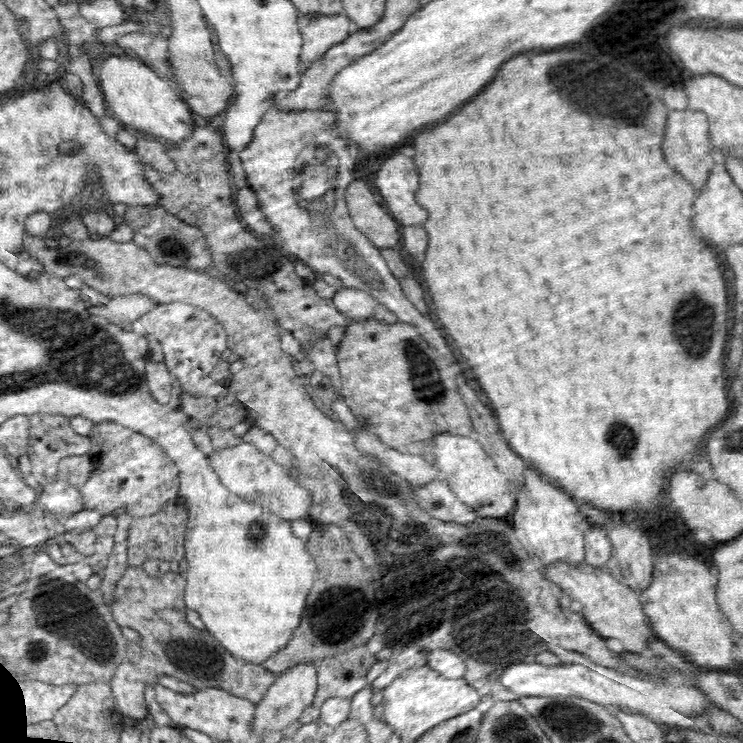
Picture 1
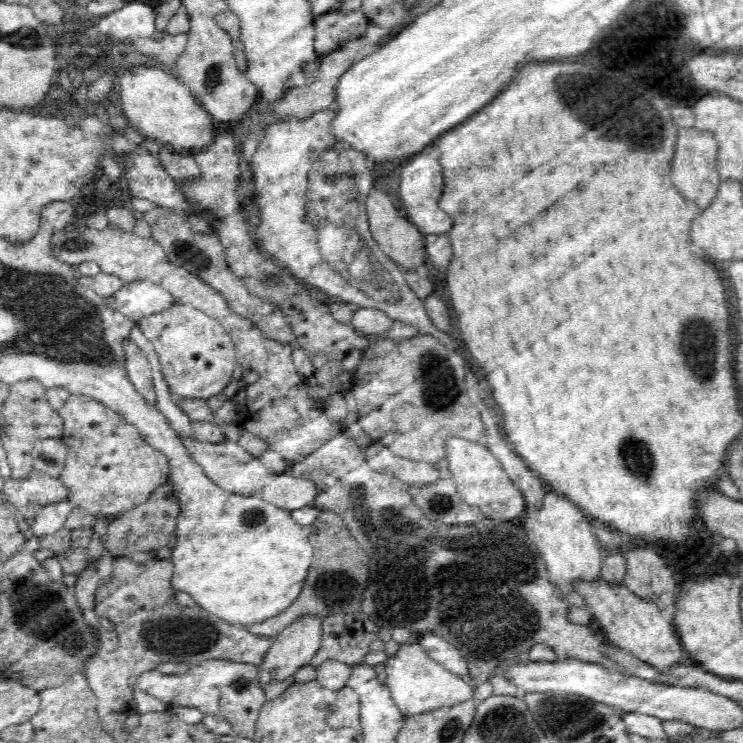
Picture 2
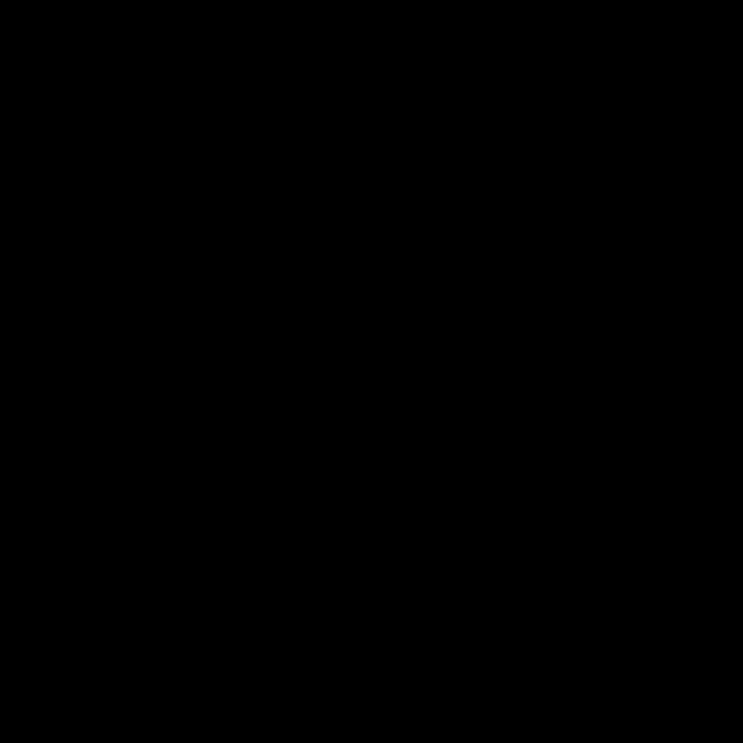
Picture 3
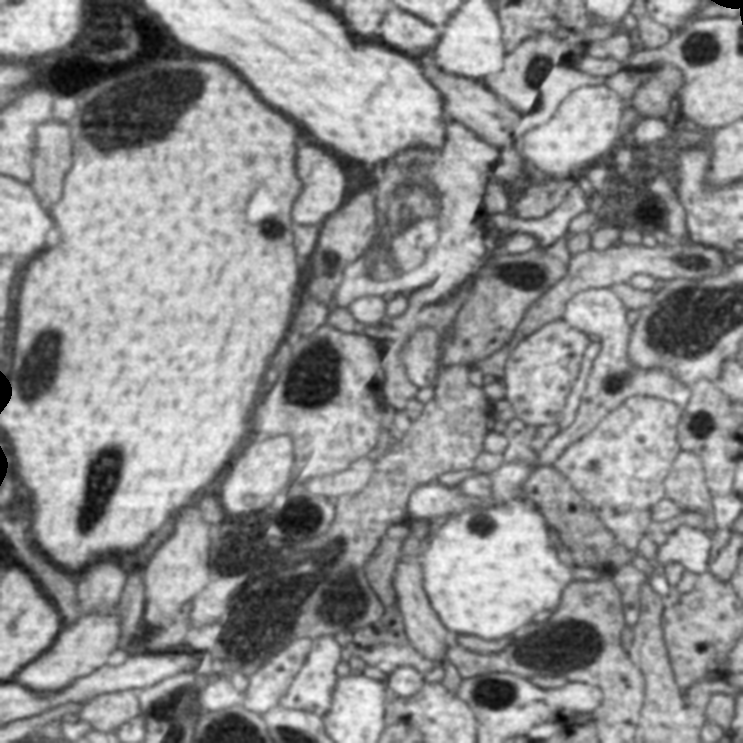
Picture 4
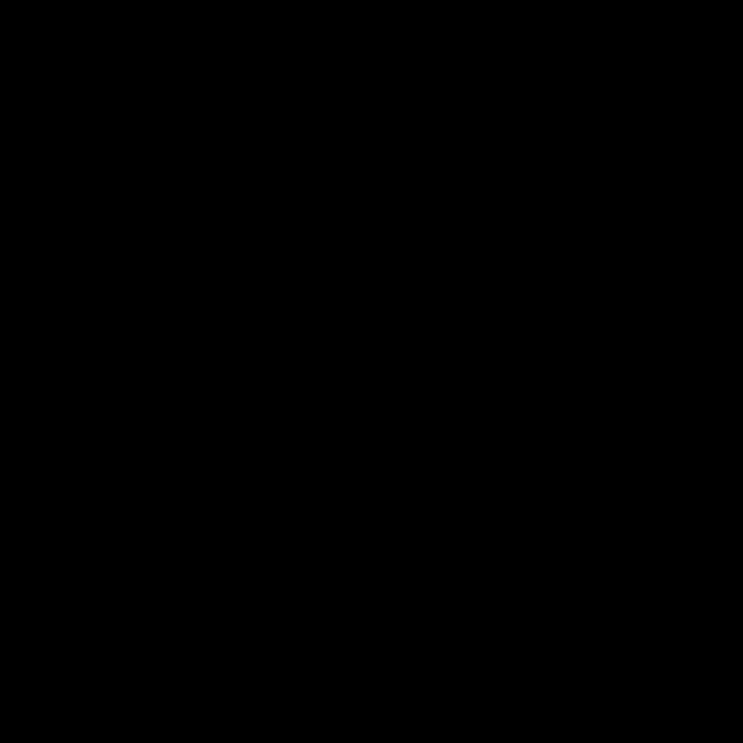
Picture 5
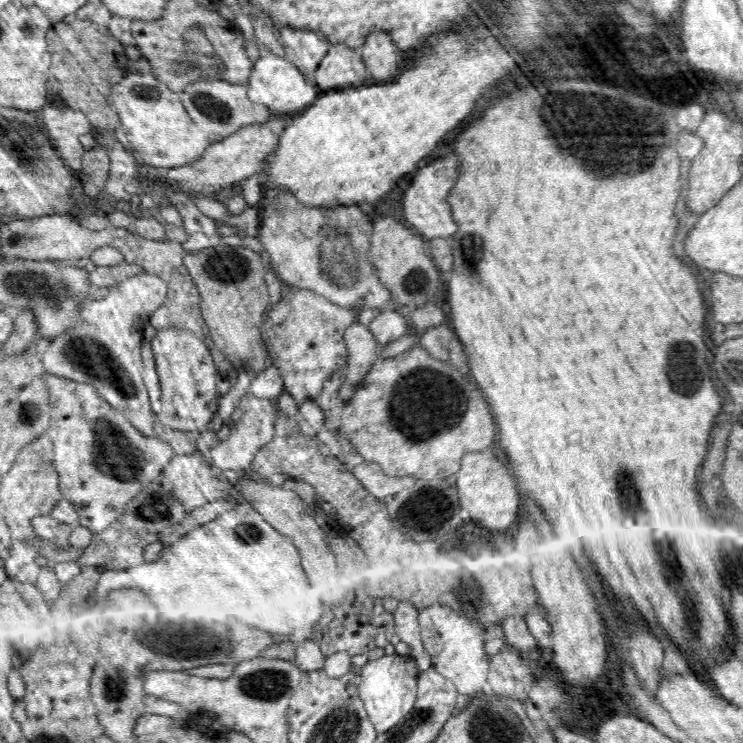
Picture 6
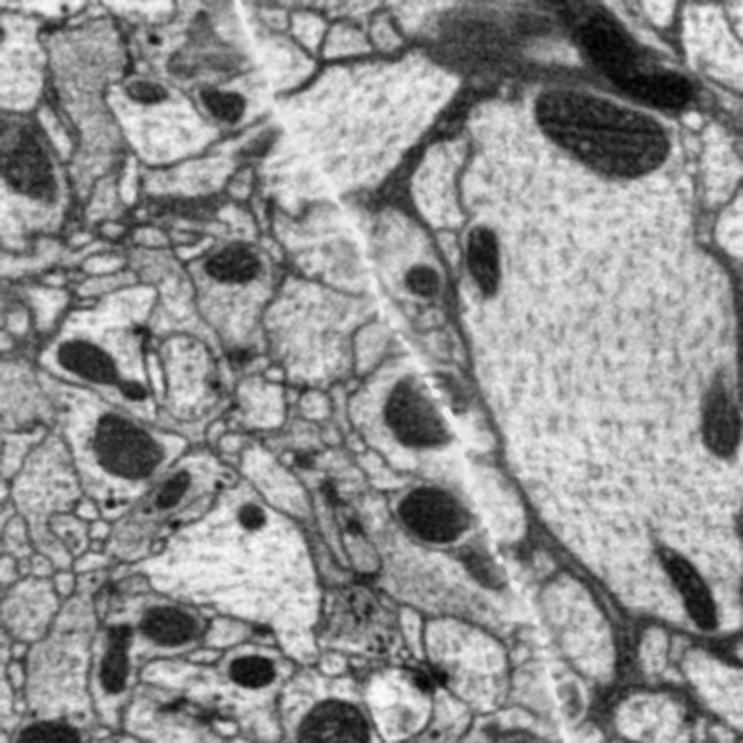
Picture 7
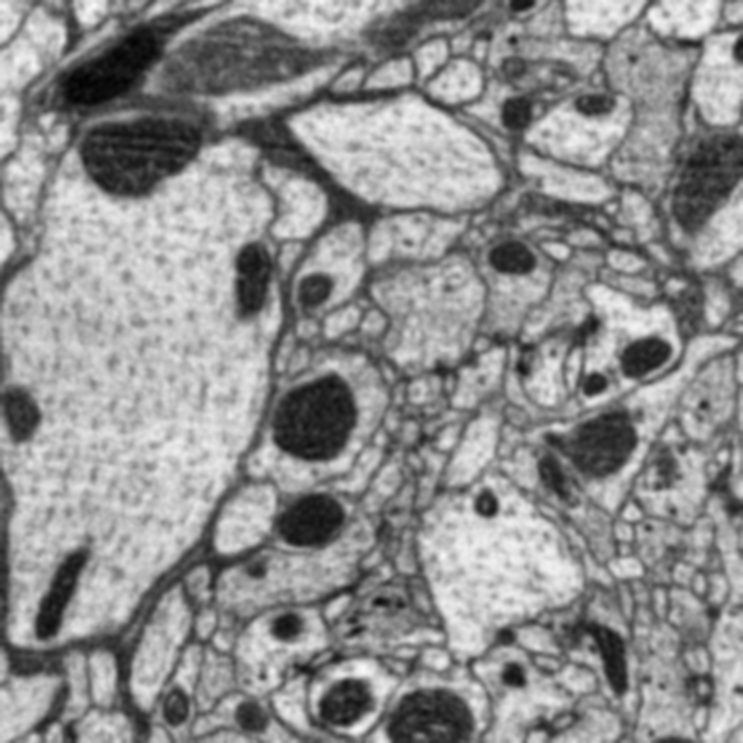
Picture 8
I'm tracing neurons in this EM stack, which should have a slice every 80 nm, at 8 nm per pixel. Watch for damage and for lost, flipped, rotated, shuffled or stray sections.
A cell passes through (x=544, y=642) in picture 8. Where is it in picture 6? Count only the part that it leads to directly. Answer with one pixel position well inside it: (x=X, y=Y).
(x=249, y=644)

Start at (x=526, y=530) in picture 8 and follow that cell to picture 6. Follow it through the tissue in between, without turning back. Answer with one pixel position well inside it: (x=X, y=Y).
(x=243, y=574)

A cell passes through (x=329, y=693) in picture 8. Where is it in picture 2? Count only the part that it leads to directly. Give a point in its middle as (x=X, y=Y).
(x=381, y=720)

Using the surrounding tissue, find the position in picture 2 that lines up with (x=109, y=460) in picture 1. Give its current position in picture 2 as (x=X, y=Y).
(x=86, y=444)

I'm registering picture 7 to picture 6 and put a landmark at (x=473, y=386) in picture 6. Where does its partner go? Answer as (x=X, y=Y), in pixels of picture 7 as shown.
(x=473, y=385)

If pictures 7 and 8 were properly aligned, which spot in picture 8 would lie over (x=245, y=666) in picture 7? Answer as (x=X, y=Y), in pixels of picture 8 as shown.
(x=517, y=670)

